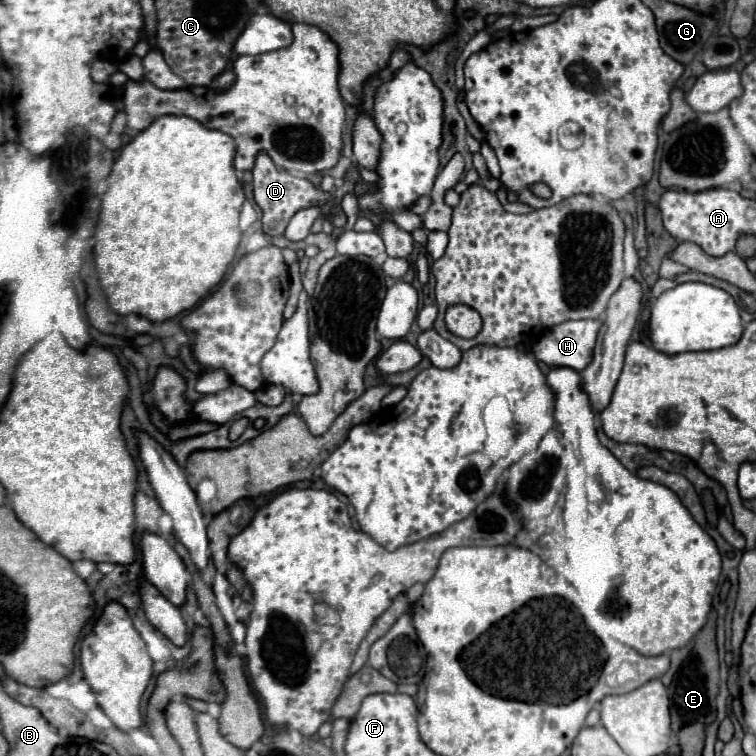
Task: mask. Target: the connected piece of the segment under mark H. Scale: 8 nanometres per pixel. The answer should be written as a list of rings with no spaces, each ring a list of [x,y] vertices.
[[[565,321],[551,327],[535,345],[533,355],[547,367],[583,371],[593,359],[593,347],[601,321]]]

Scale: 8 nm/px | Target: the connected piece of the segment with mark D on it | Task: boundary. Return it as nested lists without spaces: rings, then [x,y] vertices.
[[[259,151],[257,153],[257,159],[255,159],[255,167],[253,167],[253,197],[255,197],[255,203],[261,207],[263,211],[263,231],[271,237],[279,237],[283,235],[289,219],[305,209],[305,207],[325,207],[333,197],[331,193],[323,191],[321,187],[315,187],[311,181],[307,179],[301,179],[301,177],[295,177],[291,175],[289,171],[285,169],[279,169],[273,159],[269,157],[267,151]]]

